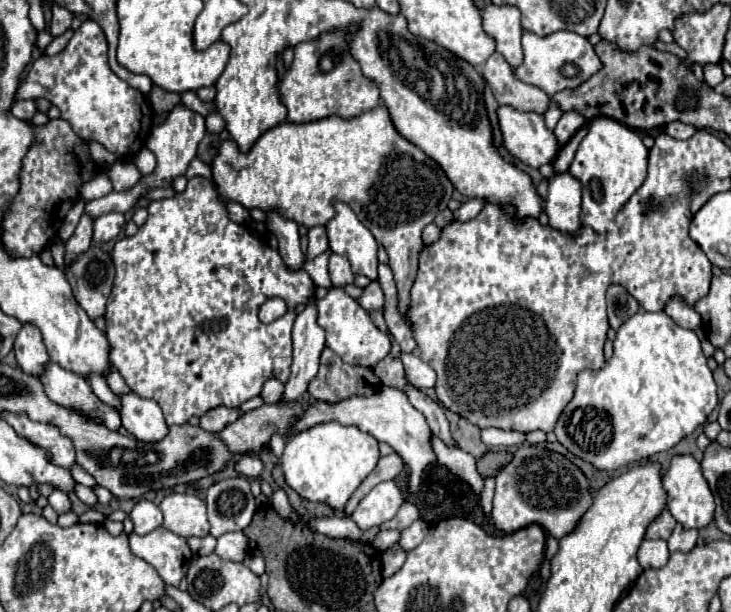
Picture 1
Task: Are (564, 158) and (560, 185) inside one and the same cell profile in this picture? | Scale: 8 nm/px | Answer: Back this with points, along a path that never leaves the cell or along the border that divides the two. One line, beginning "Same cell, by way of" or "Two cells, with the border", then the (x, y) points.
Two cells, with the border (555, 175), (569, 171)

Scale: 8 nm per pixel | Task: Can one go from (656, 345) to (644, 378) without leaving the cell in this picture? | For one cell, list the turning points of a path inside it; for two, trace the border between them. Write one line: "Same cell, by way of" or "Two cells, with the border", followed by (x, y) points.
Same cell, by way of (663, 358)

